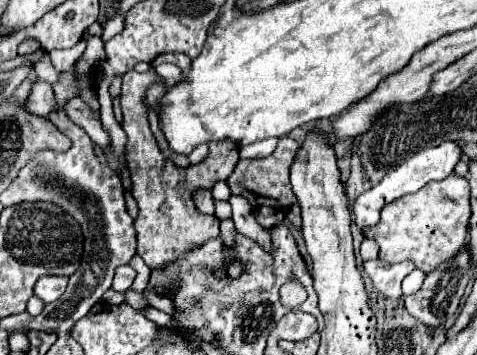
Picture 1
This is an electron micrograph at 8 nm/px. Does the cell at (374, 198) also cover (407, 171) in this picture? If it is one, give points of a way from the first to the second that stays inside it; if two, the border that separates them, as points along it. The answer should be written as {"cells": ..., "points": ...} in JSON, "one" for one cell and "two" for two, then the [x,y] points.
{"cells":"one","points":[[375,196]]}

